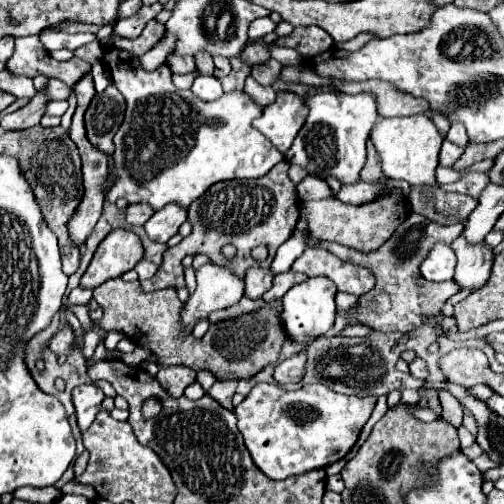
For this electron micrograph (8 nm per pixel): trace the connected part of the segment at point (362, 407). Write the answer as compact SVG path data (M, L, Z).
M256 384L252 392L234 408L238 418L238 430L244 436L244 444L254 460L254 464L274 480L284 480L288 476L298 476L310 470L324 468L332 462L342 460L350 448L356 444L358 434L376 406L376 398L356 398L332 392L324 384L306 384L300 390L288 392L276 384Z

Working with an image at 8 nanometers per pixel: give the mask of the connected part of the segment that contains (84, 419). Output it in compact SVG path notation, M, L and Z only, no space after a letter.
M84 384L84 386L76 386L76 390L72 392L72 398L74 398L74 406L76 406L78 426L82 432L86 432L90 428L90 424L94 422L96 414L100 412L104 392L94 384Z

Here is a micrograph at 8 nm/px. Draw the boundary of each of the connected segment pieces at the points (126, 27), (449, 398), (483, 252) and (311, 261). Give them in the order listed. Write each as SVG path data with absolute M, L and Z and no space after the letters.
M156 2L152 6L142 6L134 16L128 16L128 18L122 18L116 22L116 34L118 36L130 36L130 38L136 38L140 36L140 32L144 30L146 22L152 20L158 12L162 10L162 4Z
M443 390L439 394L439 400L443 408L442 419L458 428L462 425L463 407L450 392Z
M464 236L456 238L452 242L452 248L458 258L454 280L462 288L472 288L472 290L478 290L480 286L484 286L486 280L490 278L494 250L490 246L486 246L484 242L470 244L470 242L466 242Z
M324 248L304 250L292 264L292 270L304 272L308 276L326 276L338 286L338 292L348 292L354 296L370 292L376 284L376 276L368 268L360 264L342 262L330 250Z

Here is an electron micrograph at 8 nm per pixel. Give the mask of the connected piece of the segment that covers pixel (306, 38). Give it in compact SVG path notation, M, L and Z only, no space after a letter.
M306 26L306 28L294 28L294 32L290 36L278 38L276 44L296 48L302 58L314 58L316 54L330 50L334 40L318 26Z

